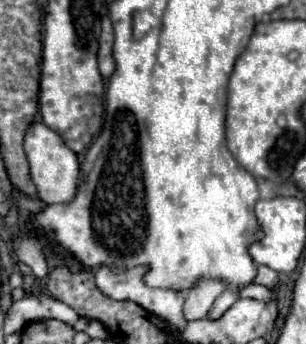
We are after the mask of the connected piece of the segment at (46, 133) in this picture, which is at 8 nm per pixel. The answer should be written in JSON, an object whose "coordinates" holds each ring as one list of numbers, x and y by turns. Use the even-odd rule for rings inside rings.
{"coordinates":[[32,123,32,127,26,131,24,137,24,151,28,155,30,163,30,179,36,185,36,195,44,205,54,203,70,203,76,197,78,187,78,159,76,153,64,147,64,141,44,123]]}

